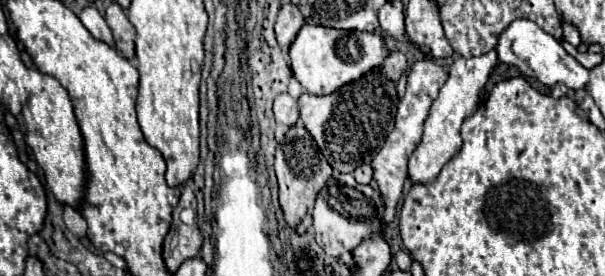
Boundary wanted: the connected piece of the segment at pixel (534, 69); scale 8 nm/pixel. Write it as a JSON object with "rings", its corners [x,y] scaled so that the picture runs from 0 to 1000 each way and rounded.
{"rings":[[[873,69],[846,76],[846,91],[826,127],[820,185],[830,228],[856,243],[869,279],[883,279],[906,315],[919,301],[932,301],[936,315],[955,330],[955,322],[969,322],[972,308],[972,250],[962,243],[945,199],[939,199],[932,170],[912,127],[899,120],[883,76]]]}

